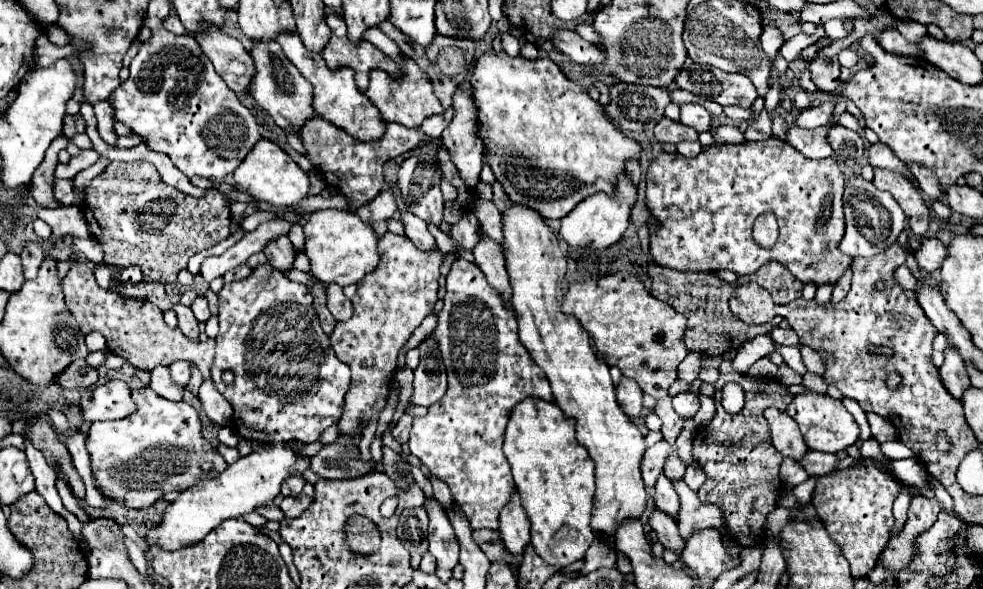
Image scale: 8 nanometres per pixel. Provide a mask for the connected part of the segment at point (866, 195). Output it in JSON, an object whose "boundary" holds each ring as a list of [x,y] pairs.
{"boundary":[[[854,176],[846,182],[844,190],[844,214],[846,214],[846,234],[840,242],[840,250],[852,258],[856,256],[876,256],[884,252],[888,246],[892,246],[898,238],[898,234],[904,228],[904,212],[898,206],[898,202],[888,196],[880,196],[882,190],[878,190],[872,182],[866,182],[862,176]]]}

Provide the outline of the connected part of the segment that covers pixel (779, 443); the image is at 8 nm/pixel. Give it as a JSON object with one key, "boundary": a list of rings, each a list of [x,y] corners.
{"boundary":[[[766,408],[764,416],[766,416],[768,424],[770,424],[770,434],[772,434],[774,448],[782,456],[800,462],[802,456],[810,448],[804,444],[804,440],[800,436],[800,430],[796,428],[796,422],[790,416],[786,416],[786,412],[780,412],[776,408]]]}

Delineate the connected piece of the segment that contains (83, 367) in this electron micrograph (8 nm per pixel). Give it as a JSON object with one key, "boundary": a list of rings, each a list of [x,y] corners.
{"boundary":[[[86,360],[72,362],[60,376],[58,384],[64,388],[90,388],[98,382],[98,370],[88,366]]]}

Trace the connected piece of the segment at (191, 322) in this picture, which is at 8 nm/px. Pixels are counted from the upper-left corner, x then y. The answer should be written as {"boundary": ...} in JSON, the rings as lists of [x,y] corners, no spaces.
{"boundary":[[[174,304],[172,310],[176,312],[176,318],[178,318],[178,328],[188,336],[190,340],[198,340],[198,320],[192,316],[192,310],[182,306],[182,304]]]}

